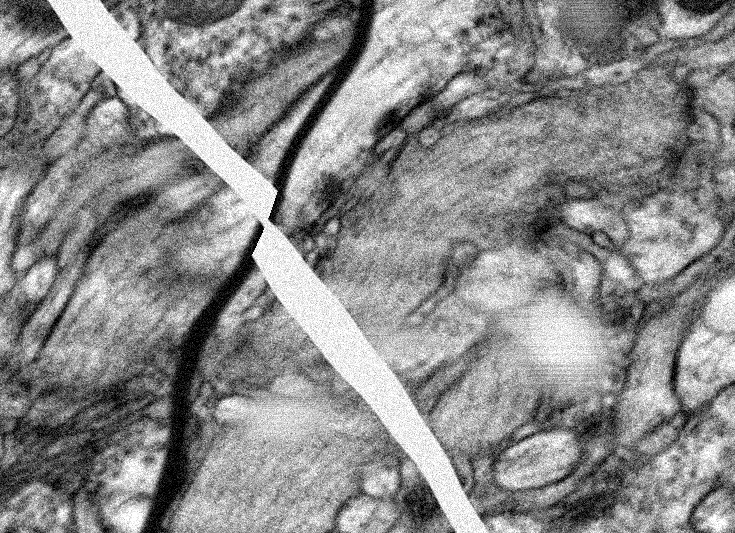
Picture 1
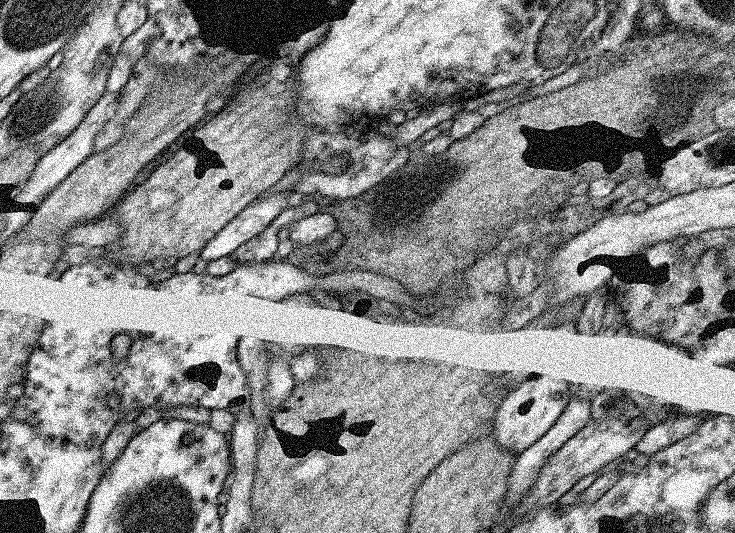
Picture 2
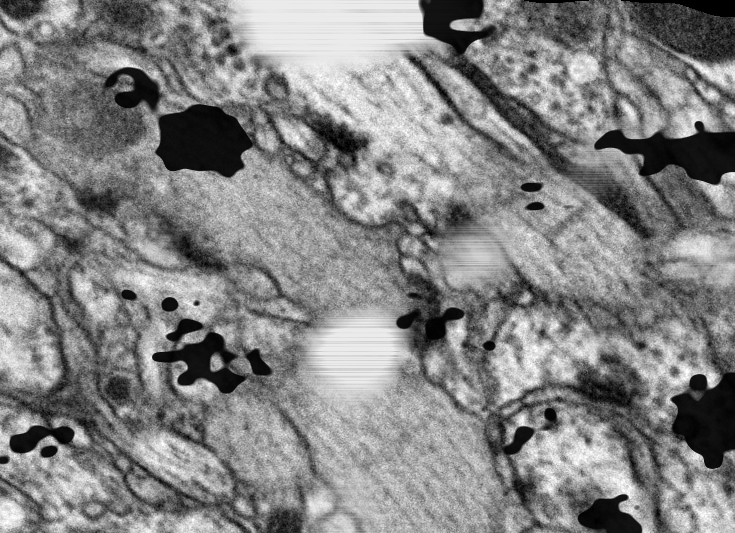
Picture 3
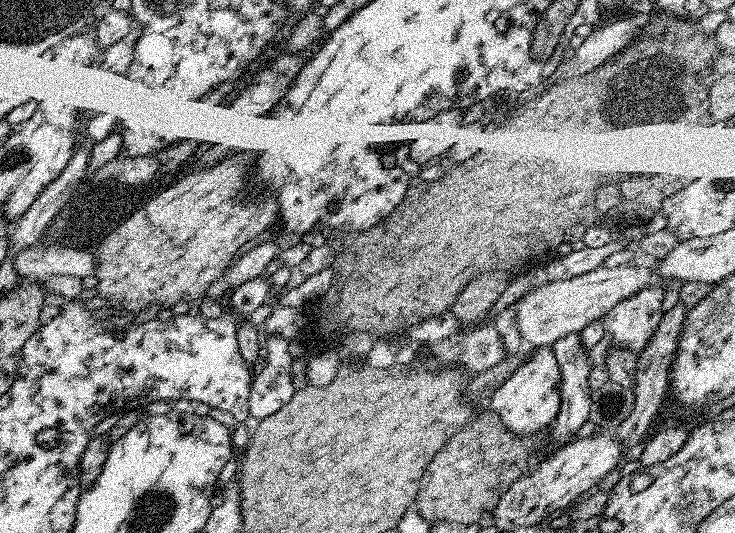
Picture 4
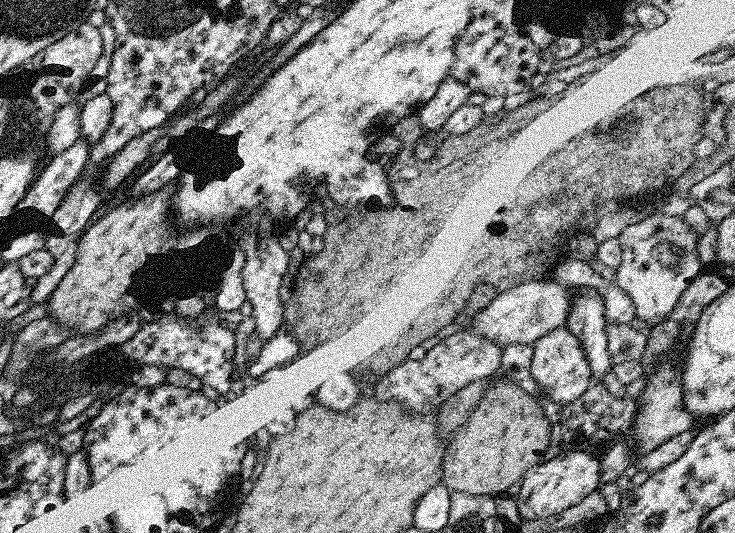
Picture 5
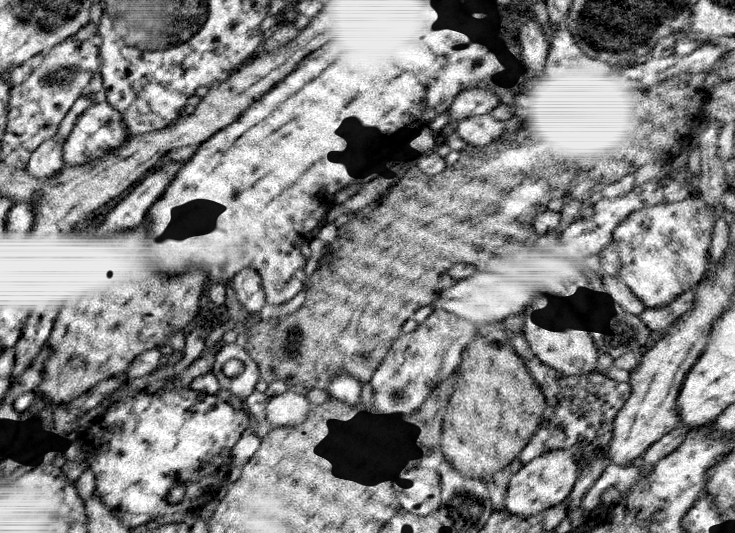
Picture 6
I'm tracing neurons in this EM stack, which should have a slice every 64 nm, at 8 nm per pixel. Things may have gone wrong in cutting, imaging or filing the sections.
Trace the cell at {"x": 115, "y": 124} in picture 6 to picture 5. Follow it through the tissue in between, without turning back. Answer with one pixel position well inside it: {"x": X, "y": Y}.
{"x": 94, "y": 120}

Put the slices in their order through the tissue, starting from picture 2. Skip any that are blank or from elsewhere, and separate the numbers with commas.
2, 4, 3, 5, 1, 6

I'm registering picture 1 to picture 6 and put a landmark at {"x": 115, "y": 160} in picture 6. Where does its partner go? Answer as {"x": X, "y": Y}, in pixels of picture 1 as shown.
{"x": 134, "y": 159}

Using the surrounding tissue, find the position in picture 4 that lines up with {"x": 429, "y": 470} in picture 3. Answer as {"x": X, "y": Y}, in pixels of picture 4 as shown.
{"x": 303, "y": 479}

